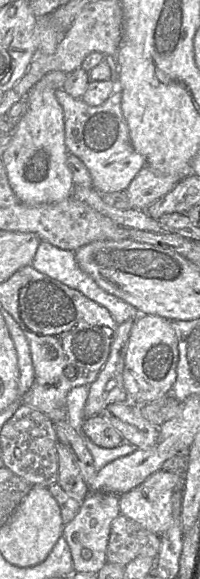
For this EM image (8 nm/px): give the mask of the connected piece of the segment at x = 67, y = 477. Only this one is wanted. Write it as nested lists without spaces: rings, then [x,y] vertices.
[[[61,443],[57,444],[56,452],[58,458],[57,483],[71,497],[84,500],[89,493],[89,487],[81,476],[71,453]]]

